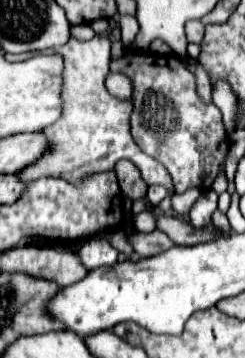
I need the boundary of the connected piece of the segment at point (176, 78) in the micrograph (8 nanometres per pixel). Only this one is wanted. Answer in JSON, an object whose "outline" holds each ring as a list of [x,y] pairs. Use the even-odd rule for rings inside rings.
{"outline":[[[124,53],[118,59],[110,61],[110,71],[120,71],[128,75],[134,83],[134,111],[130,117],[130,131],[134,143],[146,151],[148,155],[156,157],[170,173],[174,193],[184,193],[188,187],[210,189],[214,177],[220,171],[220,163],[228,153],[228,137],[222,127],[222,113],[214,103],[204,103],[196,91],[196,77],[188,71],[186,63],[174,55],[158,57],[154,53]]]}

